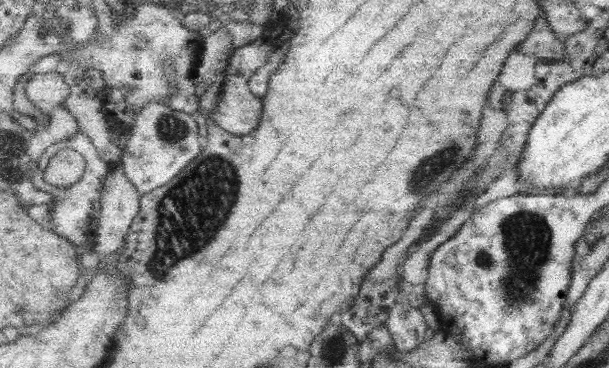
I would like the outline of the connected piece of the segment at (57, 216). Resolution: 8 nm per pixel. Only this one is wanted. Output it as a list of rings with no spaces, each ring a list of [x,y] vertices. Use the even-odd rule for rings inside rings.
[[[80,130],[77,135],[70,140],[62,141],[61,143],[53,144],[43,158],[38,160],[37,170],[33,175],[33,182],[41,191],[49,192],[55,196],[55,202],[49,205],[49,210],[52,212],[52,224],[57,234],[66,237],[74,246],[81,249],[89,242],[88,234],[92,232],[93,226],[91,222],[101,216],[102,207],[102,191],[104,182],[107,180],[110,173],[109,167],[101,160],[101,156],[97,151],[97,147],[93,145],[93,141],[89,136],[83,134]],[[63,149],[73,149],[79,152],[86,161],[86,171],[82,179],[69,187],[53,186],[50,182],[45,180],[44,174],[49,166],[51,160]]]

